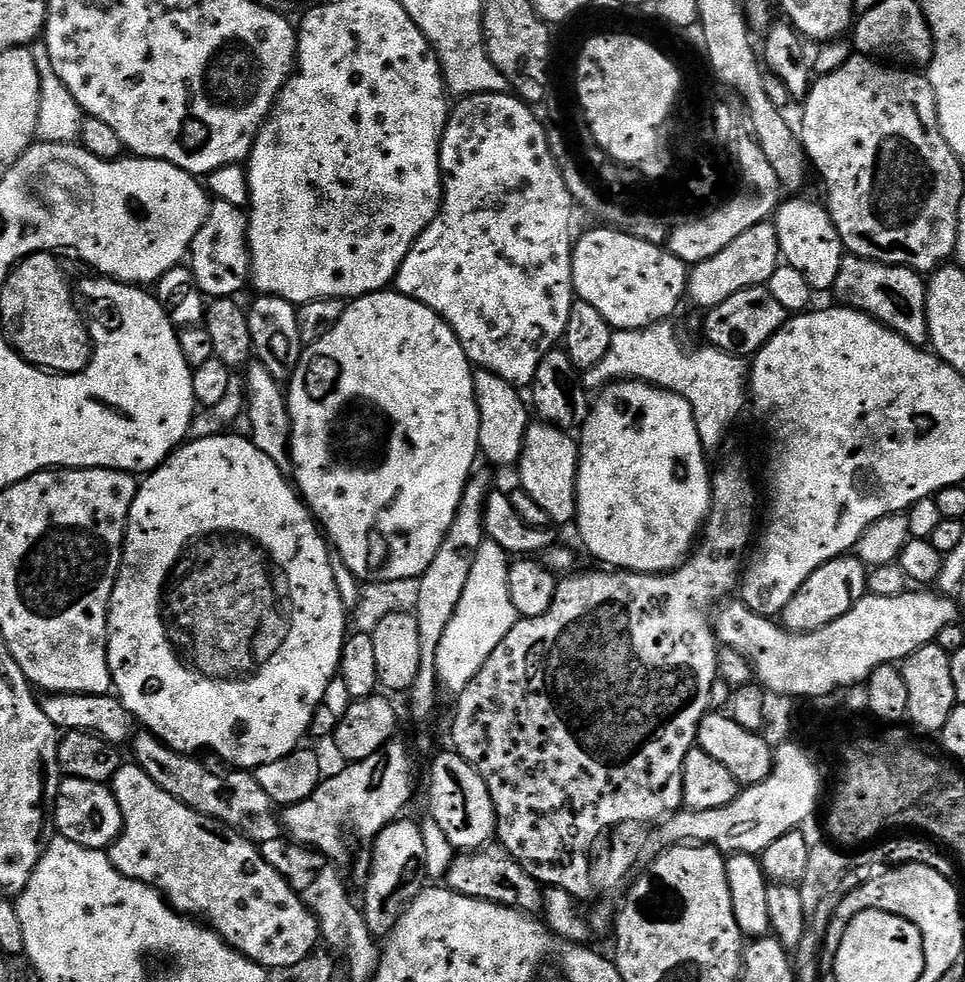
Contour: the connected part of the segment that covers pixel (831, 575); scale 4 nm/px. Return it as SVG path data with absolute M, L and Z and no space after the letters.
M845 554L837 560L826 562L806 578L804 585L786 602L782 613L783 627L790 632L813 632L830 622L834 618L842 618L846 610L850 610L868 592L868 573L864 563L856 559L855 555Z

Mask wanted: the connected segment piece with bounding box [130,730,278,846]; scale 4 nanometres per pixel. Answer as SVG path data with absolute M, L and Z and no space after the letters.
M140 730L133 735L130 741L132 748L131 759L145 774L153 780L158 787L166 790L175 800L181 800L185 809L200 812L204 816L213 816L232 828L239 830L247 836L253 844L265 846L276 836L278 820L268 811L274 808L272 799L258 786L255 775L248 770L235 773L232 788L224 785L224 780L216 772L204 768L204 764L192 754L176 752L170 745L164 744L156 735L147 730Z

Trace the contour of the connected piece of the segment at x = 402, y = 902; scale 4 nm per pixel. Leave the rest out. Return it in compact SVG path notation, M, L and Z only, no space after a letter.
M401 818L386 825L376 839L371 841L372 865L368 868L368 877L364 880L364 904L362 911L366 926L376 938L387 937L398 922L398 918L410 906L412 899L423 892L426 884L424 859L424 830L419 823Z

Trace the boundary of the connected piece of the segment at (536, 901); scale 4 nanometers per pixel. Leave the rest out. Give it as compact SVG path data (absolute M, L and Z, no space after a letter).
M496 842L474 852L459 853L448 867L446 886L458 894L466 894L466 898L494 902L527 914L539 913L544 907L542 885L530 878L518 861Z

